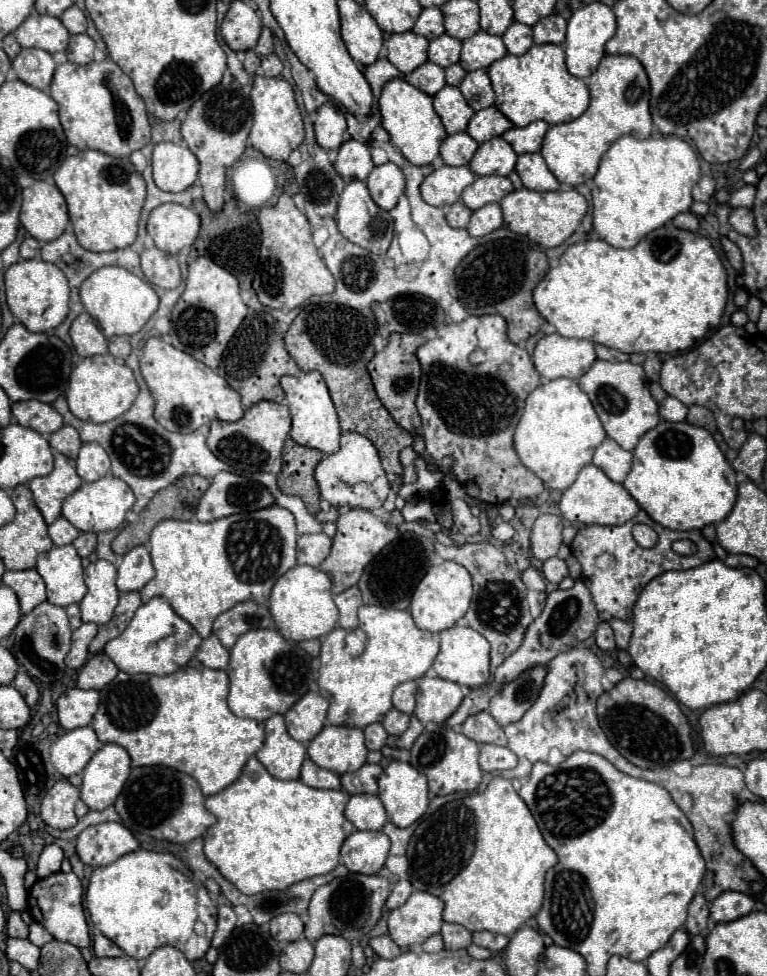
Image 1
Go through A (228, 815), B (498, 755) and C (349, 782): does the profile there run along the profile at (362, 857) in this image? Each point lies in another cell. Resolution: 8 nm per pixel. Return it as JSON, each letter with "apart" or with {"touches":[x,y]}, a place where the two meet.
{"A":{"touches":[341,844]},"B":"apart","C":"apart"}

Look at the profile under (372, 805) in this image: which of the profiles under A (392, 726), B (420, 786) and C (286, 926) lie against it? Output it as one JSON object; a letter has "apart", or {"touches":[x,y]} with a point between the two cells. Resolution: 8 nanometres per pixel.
{"A":"apart","B":{"touches":[383,805]},"C":"apart"}

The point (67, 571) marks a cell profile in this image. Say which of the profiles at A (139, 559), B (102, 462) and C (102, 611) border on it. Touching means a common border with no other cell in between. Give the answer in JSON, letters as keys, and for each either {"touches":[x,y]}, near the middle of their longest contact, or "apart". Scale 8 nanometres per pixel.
{"A":"apart","B":"apart","C":{"touches":[85,594]}}

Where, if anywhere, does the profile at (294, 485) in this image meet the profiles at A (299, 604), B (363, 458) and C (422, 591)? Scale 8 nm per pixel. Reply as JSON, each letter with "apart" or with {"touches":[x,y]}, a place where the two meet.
{"A":"apart","B":{"touches":[315,468]},"C":"apart"}

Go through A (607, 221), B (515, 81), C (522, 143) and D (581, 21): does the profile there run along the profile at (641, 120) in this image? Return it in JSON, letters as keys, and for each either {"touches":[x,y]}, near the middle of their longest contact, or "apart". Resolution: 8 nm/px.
{"A":{"touches":[614,141]},"B":{"touches":[582,113]},"C":{"touches":[543,138]},"D":{"touches":[596,67]}}

